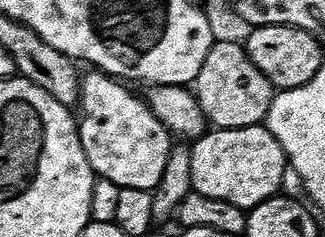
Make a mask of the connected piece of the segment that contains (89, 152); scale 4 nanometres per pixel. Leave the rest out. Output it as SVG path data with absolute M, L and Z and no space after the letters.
M100 71L86 72L81 78L81 96L79 110L81 117L77 121L77 134L81 140L83 151L87 155L87 163L91 163L97 177L111 179L121 187L139 187L153 191L160 183L164 167L167 165L171 148L171 134L159 123L159 119L149 110L148 100L136 97L128 84L122 83L116 77Z

